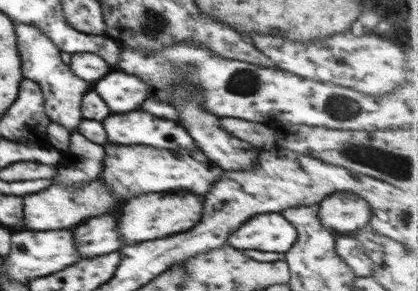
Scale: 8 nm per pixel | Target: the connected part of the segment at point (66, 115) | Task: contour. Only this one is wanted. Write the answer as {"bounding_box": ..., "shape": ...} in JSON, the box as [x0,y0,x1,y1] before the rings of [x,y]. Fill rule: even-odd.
{"bounding_box":[17,24,91,133],"shape":[[[17,24],[17,46],[23,62],[23,76],[37,82],[41,86],[45,100],[45,114],[51,121],[64,126],[70,133],[81,121],[80,108],[85,93],[91,90],[90,82],[81,80],[73,74],[70,65],[61,61],[61,50],[53,44],[53,41],[38,27],[27,24]]]}

